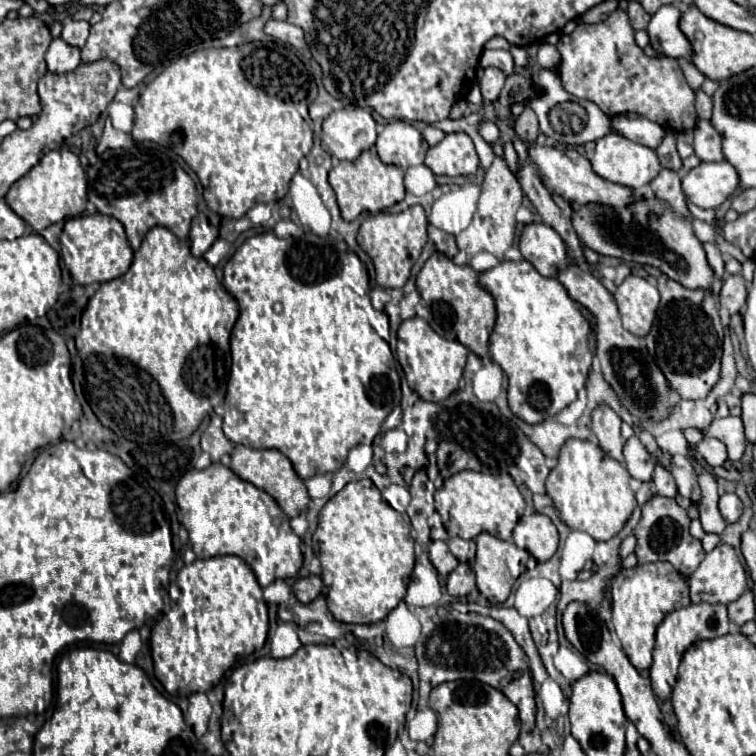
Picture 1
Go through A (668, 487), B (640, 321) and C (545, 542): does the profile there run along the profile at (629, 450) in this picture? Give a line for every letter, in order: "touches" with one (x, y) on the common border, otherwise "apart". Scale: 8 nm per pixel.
A: touches (653, 473)
B: apart
C: apart

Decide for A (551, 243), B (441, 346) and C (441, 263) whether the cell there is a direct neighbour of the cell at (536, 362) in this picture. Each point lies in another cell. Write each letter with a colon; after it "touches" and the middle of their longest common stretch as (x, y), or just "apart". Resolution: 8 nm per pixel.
A: touches (536, 269)
B: apart
C: touches (494, 308)

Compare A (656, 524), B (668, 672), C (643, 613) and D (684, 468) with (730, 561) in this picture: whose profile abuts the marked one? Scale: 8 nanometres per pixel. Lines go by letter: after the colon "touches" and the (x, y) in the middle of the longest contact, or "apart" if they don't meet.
A: touches (697, 566)
B: touches (710, 602)
C: touches (689, 590)
D: apart

